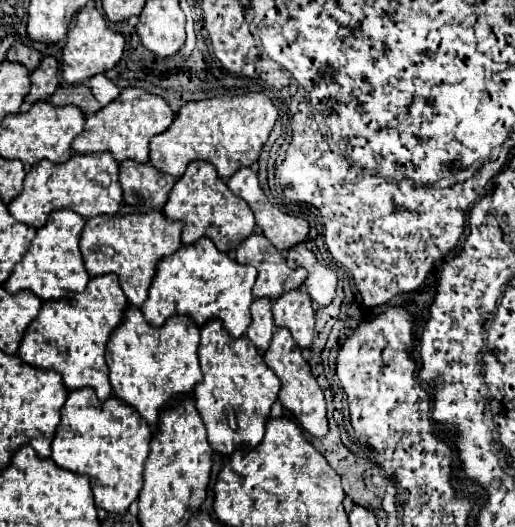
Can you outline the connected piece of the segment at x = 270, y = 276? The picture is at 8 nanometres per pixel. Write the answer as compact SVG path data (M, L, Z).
M250 235L238 249L236 261L240 265L252 265L258 269L258 279L254 283L254 295L276 299L290 289L302 287L306 279L304 269L290 269L284 255L262 235Z

